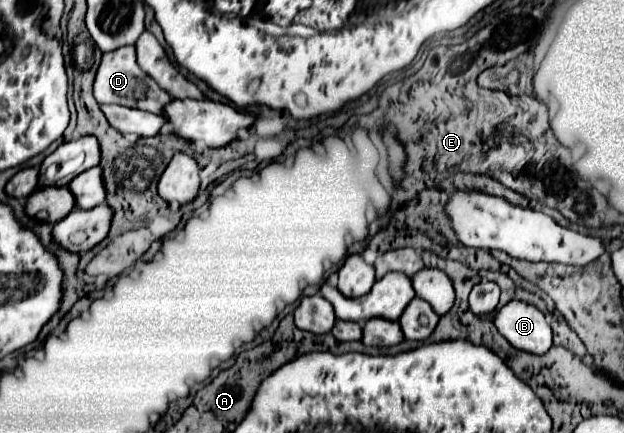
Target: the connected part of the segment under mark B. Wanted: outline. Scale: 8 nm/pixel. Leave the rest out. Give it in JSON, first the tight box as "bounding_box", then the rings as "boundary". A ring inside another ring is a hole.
{"bounding_box":[493,299,553,355],"boundary":[[[511,299],[505,303],[497,311],[493,323],[513,347],[523,351],[543,355],[553,345],[553,331],[545,315],[525,301]]]}

